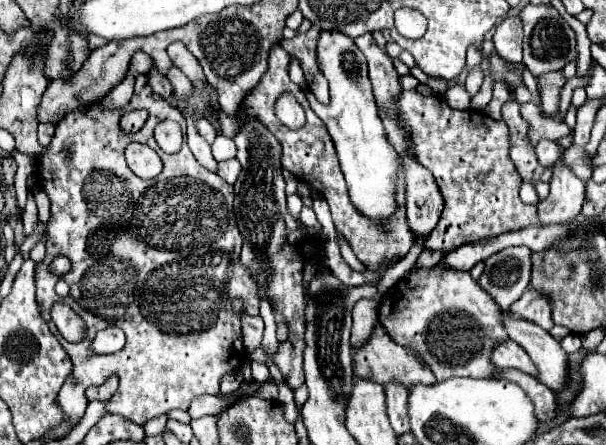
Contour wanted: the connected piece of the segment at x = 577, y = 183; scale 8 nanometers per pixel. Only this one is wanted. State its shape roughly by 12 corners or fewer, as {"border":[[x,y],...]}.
{"border":[[569,168],[551,176],[551,194],[539,202],[543,226],[581,212],[585,182]]}

